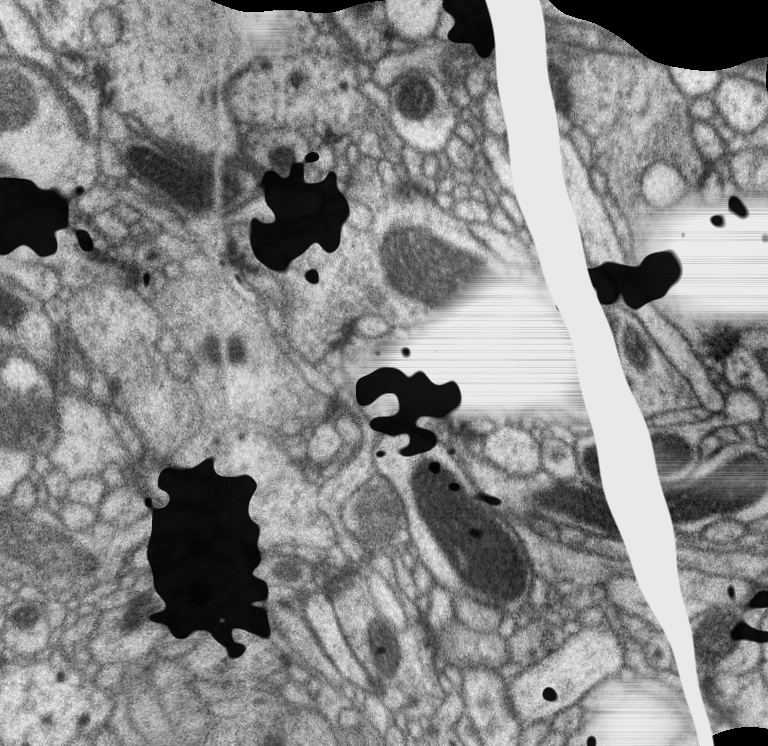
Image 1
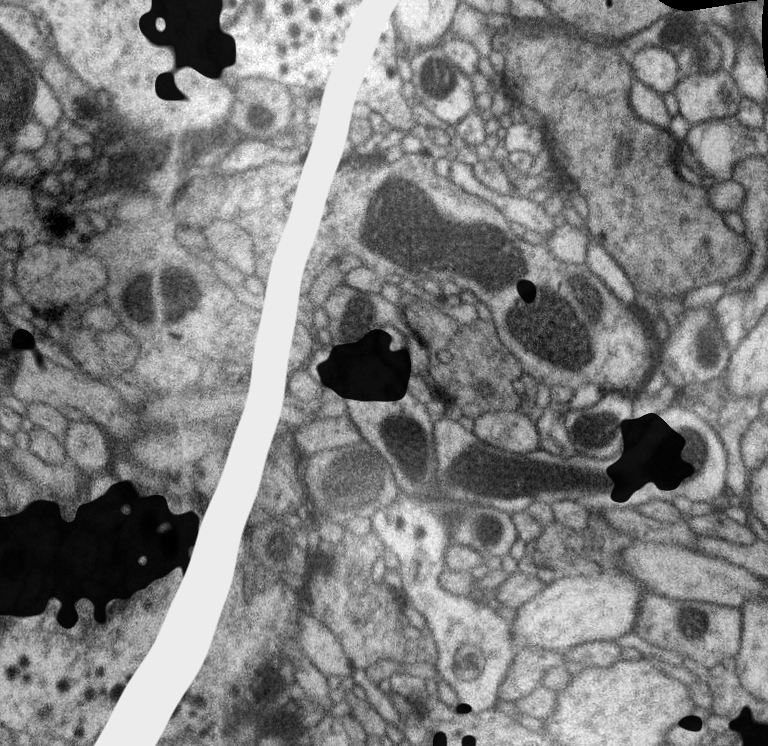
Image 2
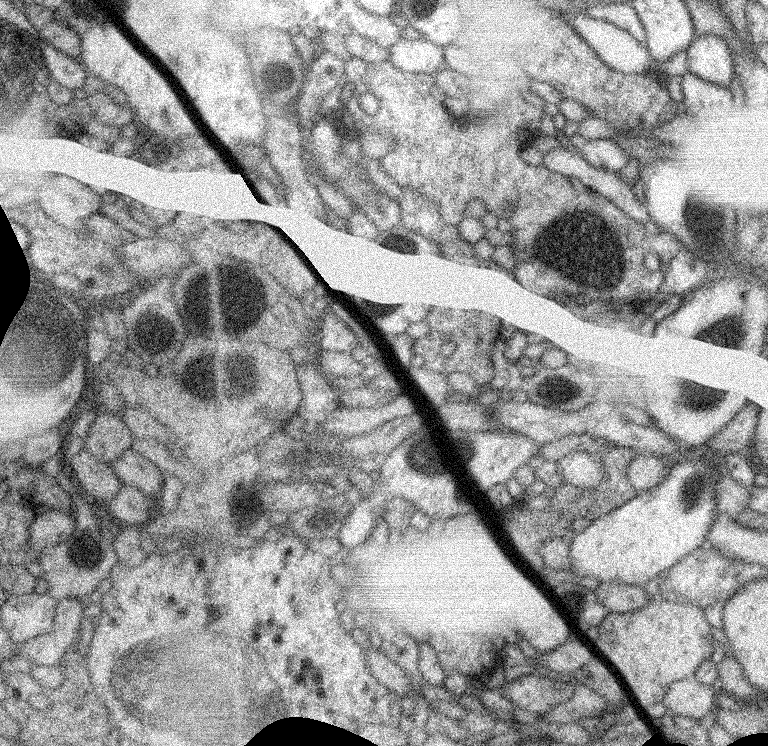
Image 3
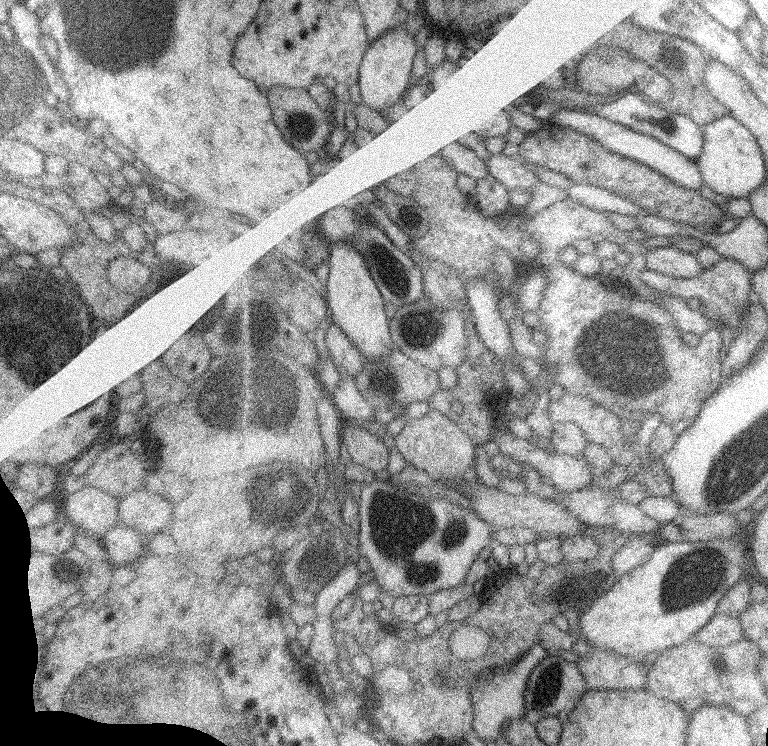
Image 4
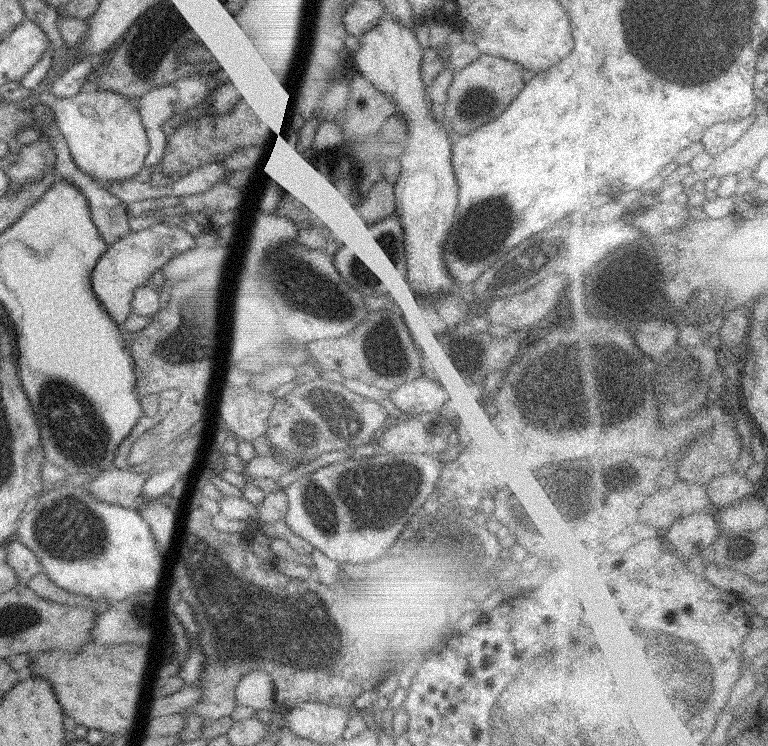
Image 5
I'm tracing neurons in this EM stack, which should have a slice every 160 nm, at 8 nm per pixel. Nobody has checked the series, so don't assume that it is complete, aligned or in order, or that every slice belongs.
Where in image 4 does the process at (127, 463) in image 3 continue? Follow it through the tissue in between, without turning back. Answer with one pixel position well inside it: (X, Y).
(140, 509)

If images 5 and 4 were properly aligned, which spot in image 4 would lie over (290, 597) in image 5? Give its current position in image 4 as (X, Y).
(460, 637)

